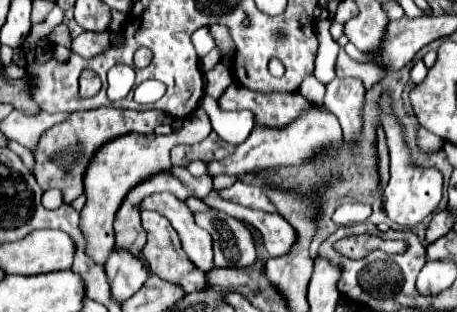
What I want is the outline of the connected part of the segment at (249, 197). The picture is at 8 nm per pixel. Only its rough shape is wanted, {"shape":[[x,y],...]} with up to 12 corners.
{"shape":[[236,181],[220,197],[250,209],[276,211],[258,185]]}

